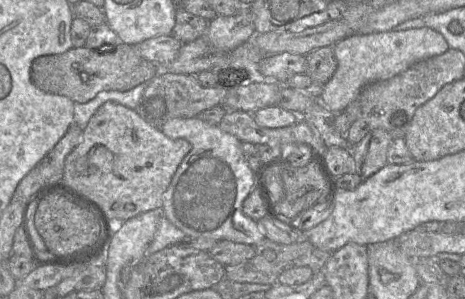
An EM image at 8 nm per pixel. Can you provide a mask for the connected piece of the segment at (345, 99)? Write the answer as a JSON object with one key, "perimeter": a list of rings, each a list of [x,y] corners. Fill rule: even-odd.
{"perimeter":[[[430,28],[348,36],[333,46],[337,69],[323,86],[320,102],[331,112],[343,112],[368,84],[389,80],[410,66],[441,55],[448,49],[449,46],[444,37]]]}

